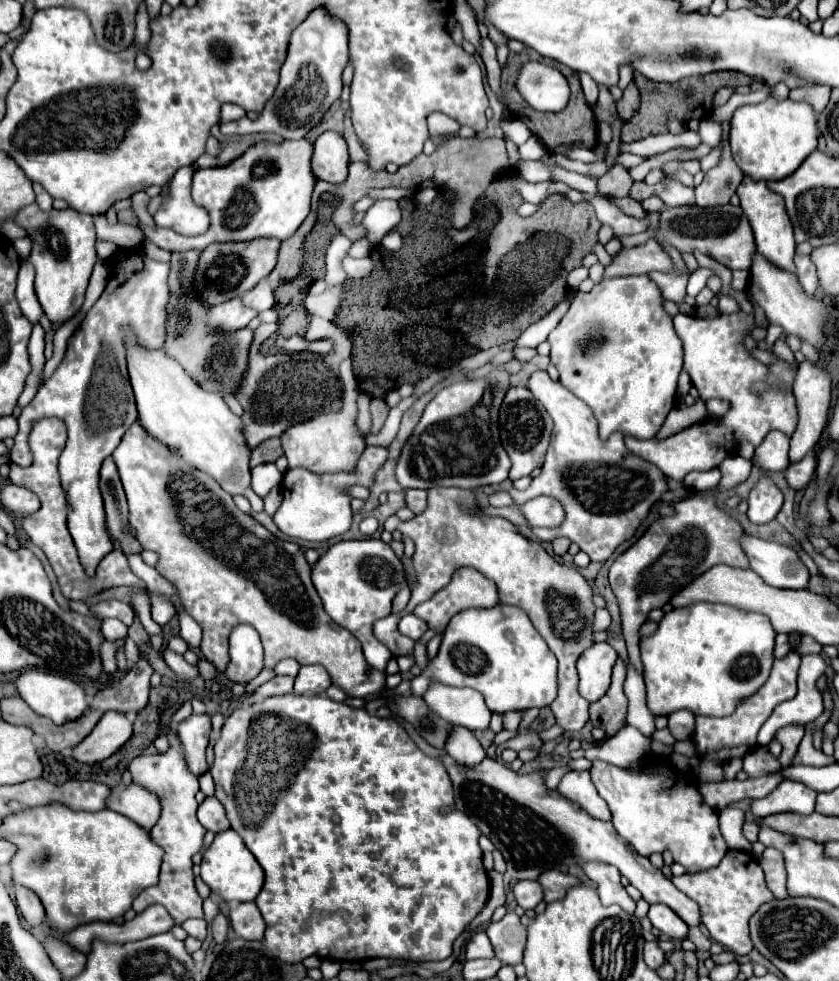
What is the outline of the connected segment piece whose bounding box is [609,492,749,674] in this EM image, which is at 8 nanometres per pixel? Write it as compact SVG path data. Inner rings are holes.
M703 492L675 504L675 518L661 518L651 524L649 530L611 564L609 584L619 600L629 660L639 674L643 674L643 668L637 632L639 626L647 620L647 614L665 606L671 596L681 592L687 584L691 584L697 576L715 564L749 568L747 556L739 546L739 538L743 534L745 532L741 524L717 508L713 492ZM677 516L687 516L687 522L681 522Z

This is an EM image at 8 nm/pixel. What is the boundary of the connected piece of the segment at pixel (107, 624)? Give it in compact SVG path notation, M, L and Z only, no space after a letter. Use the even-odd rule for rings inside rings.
M108 618L102 621L101 631L106 640L115 641L127 637L128 627L120 620Z

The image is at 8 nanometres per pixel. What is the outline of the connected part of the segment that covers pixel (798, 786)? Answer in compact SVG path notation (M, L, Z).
M783 780L769 796L752 801L750 811L755 816L767 814L781 814L781 812L797 812L797 814L811 814L815 808L817 792L805 786L803 782Z

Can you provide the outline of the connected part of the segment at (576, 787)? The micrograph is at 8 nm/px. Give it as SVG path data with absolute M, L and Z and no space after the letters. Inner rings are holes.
M569 772L563 776L559 784L561 796L575 800L581 804L583 810L587 810L591 816L599 820L611 820L611 812L607 808L607 802L597 794L589 772Z

